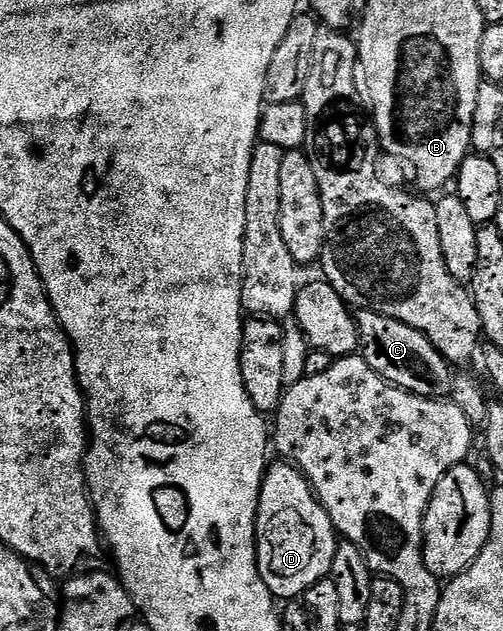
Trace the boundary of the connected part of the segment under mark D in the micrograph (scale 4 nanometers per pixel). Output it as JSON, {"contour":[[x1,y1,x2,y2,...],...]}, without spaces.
{"contour":[[285,459,277,463,267,468,258,496,258,514,254,520,258,570,260,579,264,579,275,598,298,599,315,583,331,576,340,538,306,476]]}

